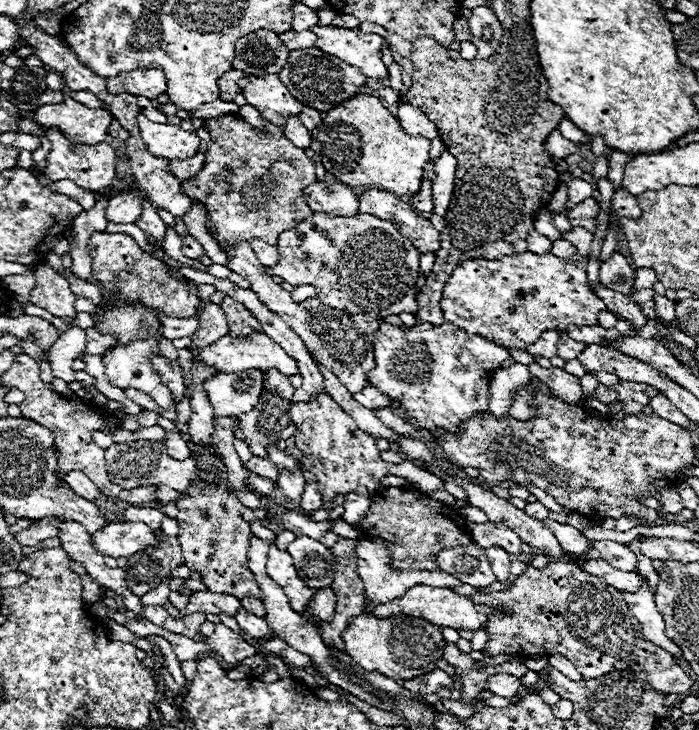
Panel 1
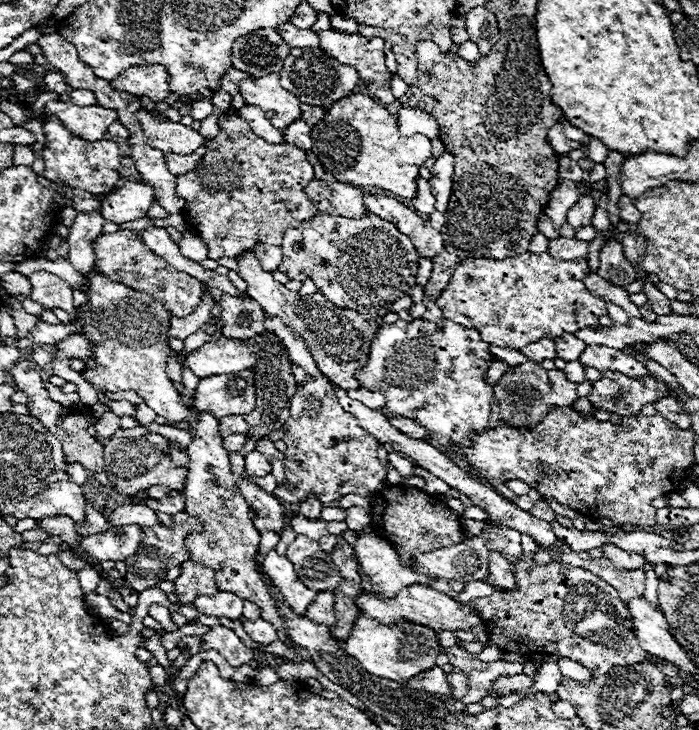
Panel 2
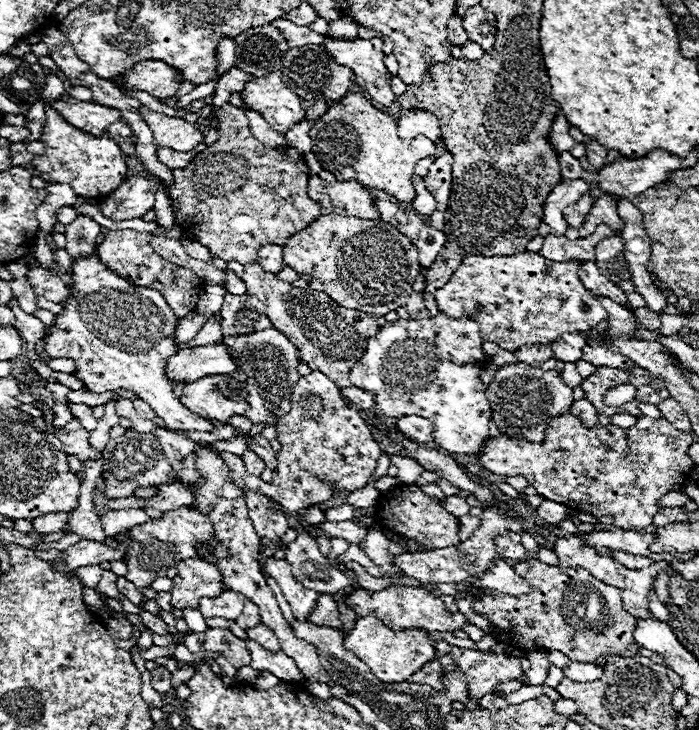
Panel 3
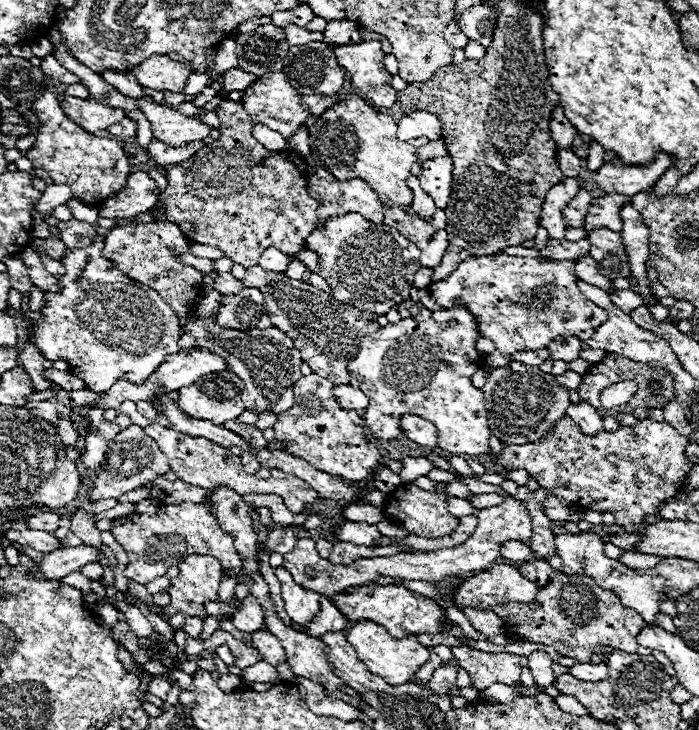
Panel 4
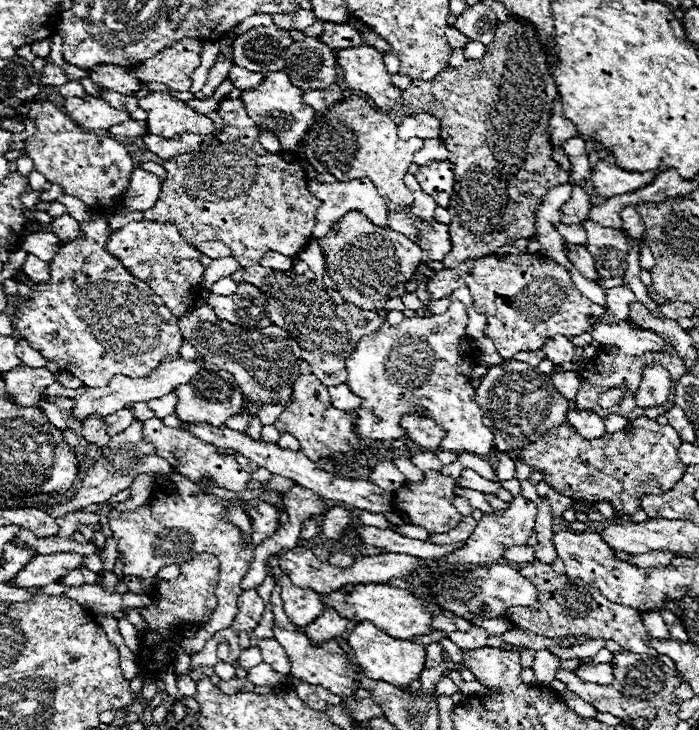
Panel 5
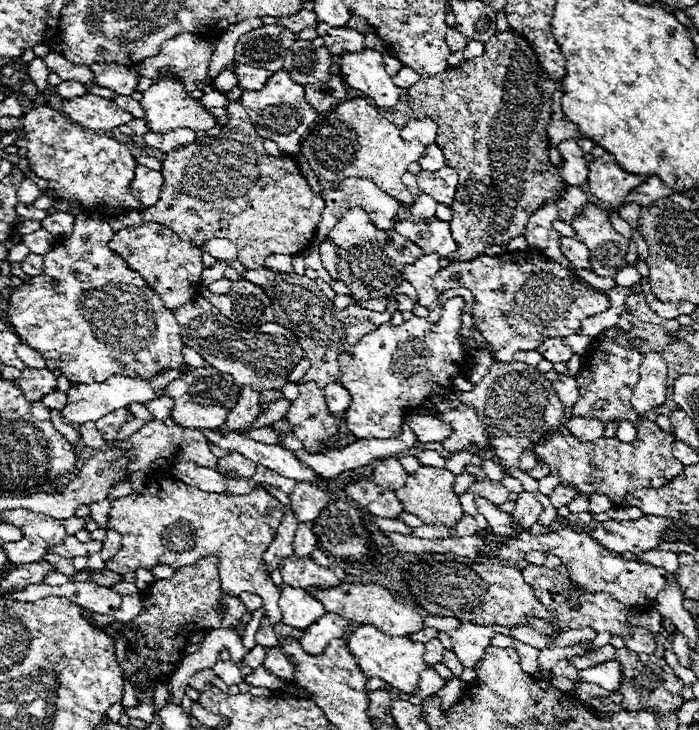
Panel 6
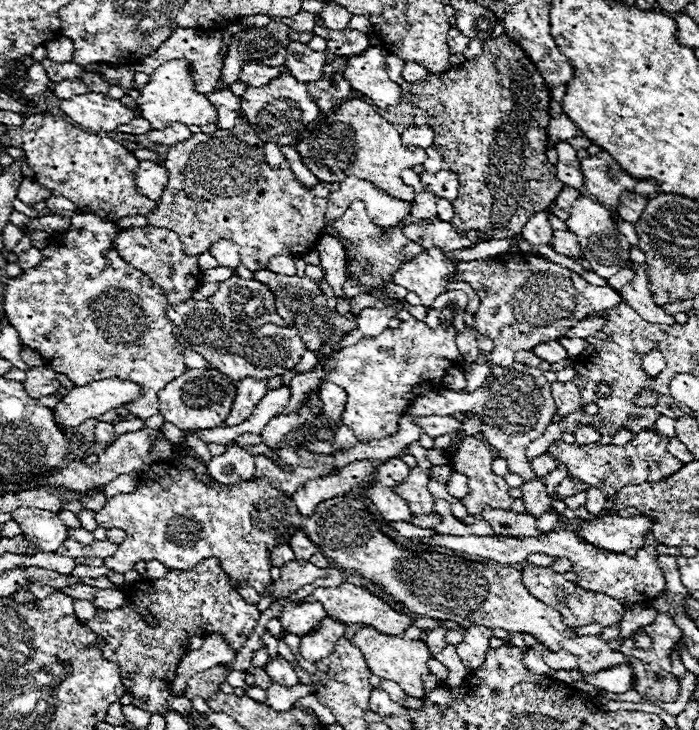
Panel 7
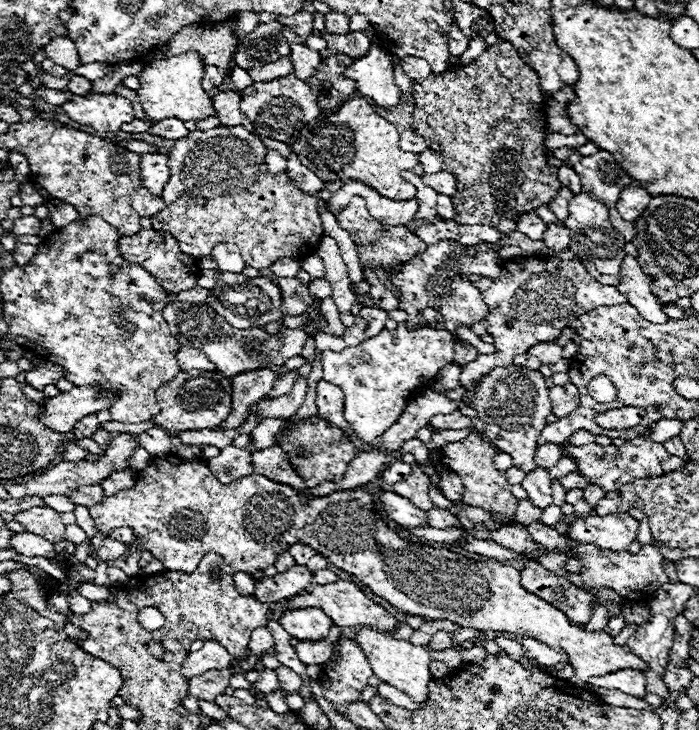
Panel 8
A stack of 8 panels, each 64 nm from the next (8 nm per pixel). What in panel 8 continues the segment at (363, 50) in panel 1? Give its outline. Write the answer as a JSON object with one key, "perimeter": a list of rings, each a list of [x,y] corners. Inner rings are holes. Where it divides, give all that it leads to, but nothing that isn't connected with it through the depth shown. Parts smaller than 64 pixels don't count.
{"perimeter":[[[372,44],[368,54],[356,58],[346,70],[346,78],[354,78],[358,92],[372,98],[382,108],[392,108],[400,104],[400,88],[394,82],[394,68],[390,64],[390,54]]]}

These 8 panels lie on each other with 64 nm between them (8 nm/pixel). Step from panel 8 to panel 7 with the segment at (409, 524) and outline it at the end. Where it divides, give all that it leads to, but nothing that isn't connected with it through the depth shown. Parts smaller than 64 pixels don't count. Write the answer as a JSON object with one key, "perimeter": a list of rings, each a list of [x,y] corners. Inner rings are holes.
{"perimeter":[[[372,484],[366,490],[366,498],[378,508],[380,516],[390,520],[390,522],[410,522],[410,518],[414,516],[406,504],[404,498],[400,498],[394,490],[380,486],[380,484]]]}

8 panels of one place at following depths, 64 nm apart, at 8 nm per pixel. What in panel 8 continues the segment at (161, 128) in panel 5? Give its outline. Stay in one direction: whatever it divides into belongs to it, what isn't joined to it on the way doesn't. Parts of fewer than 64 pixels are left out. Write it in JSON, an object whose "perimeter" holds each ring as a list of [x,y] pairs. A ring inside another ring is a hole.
{"perimeter":[[[184,52],[178,56],[170,56],[148,64],[138,78],[140,80],[138,96],[150,122],[154,124],[164,118],[200,120],[206,116],[214,116],[212,98],[202,88],[202,78],[204,78],[204,62],[196,52]]]}

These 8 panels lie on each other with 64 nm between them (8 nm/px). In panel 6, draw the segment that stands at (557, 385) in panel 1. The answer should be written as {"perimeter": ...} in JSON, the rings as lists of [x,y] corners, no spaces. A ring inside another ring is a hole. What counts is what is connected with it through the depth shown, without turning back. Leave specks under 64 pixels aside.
{"perimeter":[[[496,362],[494,366],[490,366],[488,376],[472,392],[460,394],[460,400],[464,400],[476,410],[476,414],[480,414],[482,424],[486,426],[484,430],[488,434],[490,446],[496,450],[500,462],[510,470],[514,478],[522,482],[526,490],[534,490],[534,494],[538,494],[538,480],[520,468],[518,458],[530,442],[542,438],[552,426],[562,424],[560,420],[564,416],[564,406],[558,402],[552,382],[534,366],[526,366],[522,362]],[[538,494],[538,500],[542,502],[542,506],[544,506],[544,514],[542,514],[542,518],[540,518],[540,522],[544,522],[544,524],[550,524],[556,516],[558,516],[558,512],[556,512],[556,508],[550,504],[550,500],[544,496],[544,494]]]}

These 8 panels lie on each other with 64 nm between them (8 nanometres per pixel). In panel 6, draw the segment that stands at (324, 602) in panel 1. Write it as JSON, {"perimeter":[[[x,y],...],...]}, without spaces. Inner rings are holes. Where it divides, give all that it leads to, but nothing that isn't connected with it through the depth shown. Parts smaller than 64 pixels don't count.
{"perimeter":[[[326,612],[322,618],[318,618],[318,622],[314,622],[314,626],[310,626],[310,630],[304,630],[304,636],[302,636],[304,652],[312,656],[324,654],[330,640],[344,636],[346,626],[348,626],[348,620]]]}

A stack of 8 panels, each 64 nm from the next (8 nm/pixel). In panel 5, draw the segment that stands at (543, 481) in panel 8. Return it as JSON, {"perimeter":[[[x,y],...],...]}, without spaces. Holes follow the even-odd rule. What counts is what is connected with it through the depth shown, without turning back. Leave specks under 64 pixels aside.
{"perimeter":[[[516,496],[510,502],[508,510],[498,512],[500,518],[492,518],[492,516],[484,516],[482,522],[478,522],[474,534],[468,538],[466,546],[460,548],[456,554],[450,554],[444,558],[444,562],[448,564],[476,564],[476,566],[486,566],[488,562],[496,562],[498,558],[502,558],[504,548],[512,546],[512,544],[526,544],[532,530],[534,530],[534,520],[536,520],[536,512],[538,506],[524,498],[524,496]]]}

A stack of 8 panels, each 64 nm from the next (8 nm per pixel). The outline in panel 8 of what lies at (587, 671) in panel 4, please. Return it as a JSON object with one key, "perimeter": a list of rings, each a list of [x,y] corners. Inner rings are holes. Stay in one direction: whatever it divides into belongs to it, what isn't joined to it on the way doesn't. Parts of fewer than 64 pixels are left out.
{"perimeter":[[[618,670],[618,674],[606,674],[598,678],[590,678],[588,686],[600,686],[600,688],[616,688],[620,692],[632,694],[632,696],[646,696],[646,676],[636,670]]]}

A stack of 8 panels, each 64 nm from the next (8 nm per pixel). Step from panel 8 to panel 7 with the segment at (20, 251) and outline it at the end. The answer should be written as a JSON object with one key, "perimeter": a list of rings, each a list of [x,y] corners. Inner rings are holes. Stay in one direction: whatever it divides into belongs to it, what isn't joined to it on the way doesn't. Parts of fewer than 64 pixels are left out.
{"perimeter":[[[30,246],[28,250],[24,250],[24,252],[20,252],[20,254],[18,254],[18,264],[20,264],[20,268],[22,268],[22,270],[28,270],[28,268],[38,266],[40,258],[42,258],[40,250],[38,250],[38,248],[34,248],[34,246]]]}

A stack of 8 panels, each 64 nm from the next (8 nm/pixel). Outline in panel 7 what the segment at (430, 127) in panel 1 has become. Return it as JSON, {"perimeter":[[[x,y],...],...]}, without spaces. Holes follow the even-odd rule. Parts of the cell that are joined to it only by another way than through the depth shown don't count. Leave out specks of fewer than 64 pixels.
{"perimeter":[[[410,126],[402,132],[402,144],[408,148],[424,148],[426,150],[432,146],[432,138],[434,138],[434,132],[430,130],[430,126],[422,126],[422,128]]]}

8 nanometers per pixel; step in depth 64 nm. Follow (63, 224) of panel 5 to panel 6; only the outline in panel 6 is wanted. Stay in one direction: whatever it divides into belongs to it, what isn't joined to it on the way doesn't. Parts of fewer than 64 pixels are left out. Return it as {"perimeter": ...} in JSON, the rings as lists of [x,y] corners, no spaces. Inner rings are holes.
{"perimeter":[[[56,212],[46,216],[44,220],[40,220],[40,226],[46,228],[52,236],[68,236],[72,234],[72,226],[74,226],[74,216],[66,214],[66,212]]]}

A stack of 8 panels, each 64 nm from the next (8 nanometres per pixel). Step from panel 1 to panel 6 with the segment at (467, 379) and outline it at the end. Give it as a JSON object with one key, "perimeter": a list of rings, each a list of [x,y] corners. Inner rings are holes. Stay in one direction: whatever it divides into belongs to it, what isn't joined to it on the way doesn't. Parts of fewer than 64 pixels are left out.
{"perimeter":[[[460,296],[446,300],[436,324],[418,316],[412,316],[400,326],[382,324],[376,332],[362,336],[348,352],[340,354],[340,378],[336,382],[352,394],[352,404],[344,412],[344,422],[358,440],[398,438],[402,418],[412,408],[420,406],[426,396],[450,396],[460,392],[452,386],[452,376],[466,368],[466,354],[458,340],[462,306],[464,300]],[[460,406],[460,408],[448,410],[444,414],[436,414],[436,416],[442,418],[444,422],[450,422],[454,428],[454,434],[450,434],[450,438],[446,438],[442,444],[442,448],[446,452],[456,454],[456,452],[464,450],[466,446],[478,446],[480,450],[488,448],[488,438],[484,434],[482,422],[472,408]]]}

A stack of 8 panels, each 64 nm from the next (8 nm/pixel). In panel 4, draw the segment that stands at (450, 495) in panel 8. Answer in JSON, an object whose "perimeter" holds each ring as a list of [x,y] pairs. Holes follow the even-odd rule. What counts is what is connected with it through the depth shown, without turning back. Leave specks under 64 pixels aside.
{"perimeter":[[[462,476],[462,482],[474,492],[474,494],[498,494],[502,498],[508,496],[508,492],[502,486],[494,486],[494,484],[486,484],[474,476]]]}

